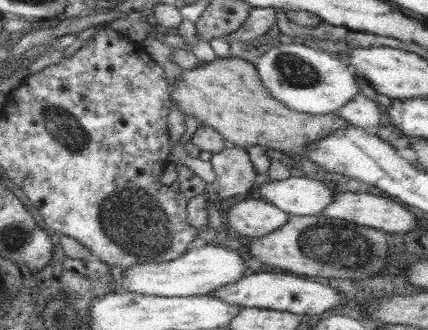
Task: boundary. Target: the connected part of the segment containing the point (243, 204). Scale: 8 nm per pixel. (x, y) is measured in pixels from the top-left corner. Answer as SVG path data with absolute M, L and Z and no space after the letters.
M249 197L246 200L235 200L230 206L227 219L229 226L234 229L239 235L247 238L255 239L261 236L265 236L283 226L290 215L281 211L278 207L275 207L272 203L269 203L263 198Z

